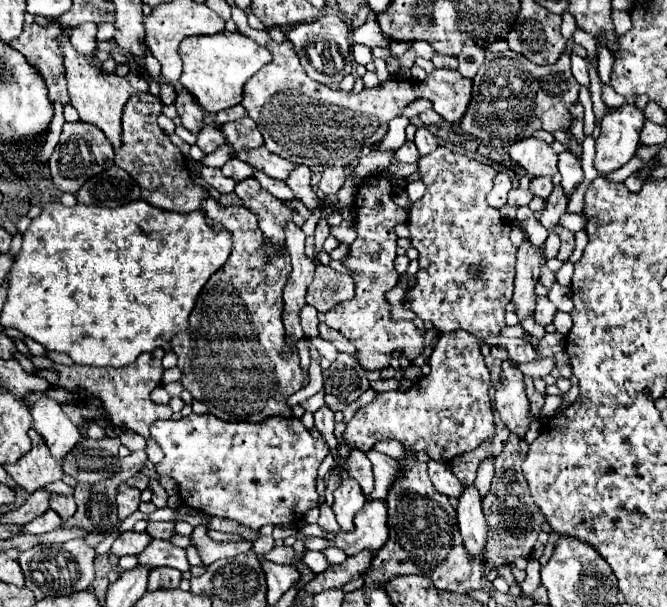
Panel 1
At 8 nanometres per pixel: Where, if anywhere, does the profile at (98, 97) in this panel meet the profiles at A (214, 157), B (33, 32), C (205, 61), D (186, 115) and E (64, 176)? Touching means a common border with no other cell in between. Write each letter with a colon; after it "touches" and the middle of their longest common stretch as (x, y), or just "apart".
A: apart
B: touches (63, 66)
C: apart
D: apart
E: touches (101, 131)

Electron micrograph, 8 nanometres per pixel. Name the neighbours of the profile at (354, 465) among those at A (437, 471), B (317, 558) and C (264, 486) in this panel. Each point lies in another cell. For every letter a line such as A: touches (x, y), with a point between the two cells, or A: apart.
A: apart
B: apart
C: apart

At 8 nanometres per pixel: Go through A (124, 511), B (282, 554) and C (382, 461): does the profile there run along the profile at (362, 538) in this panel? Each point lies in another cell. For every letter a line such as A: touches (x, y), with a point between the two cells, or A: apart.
A: apart
B: apart
C: touches (375, 499)

